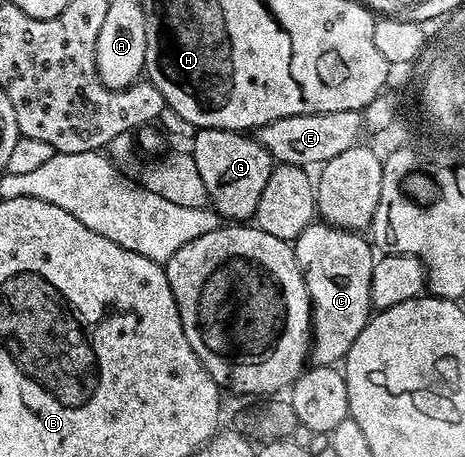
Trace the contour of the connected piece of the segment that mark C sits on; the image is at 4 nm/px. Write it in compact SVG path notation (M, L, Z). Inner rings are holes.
M314 222L306 226L306 230L302 230L302 234L298 234L294 241L296 261L304 275L312 303L310 360L315 367L331 368L339 365L373 315L370 274L374 248L362 237L360 232L349 232L346 228Z

